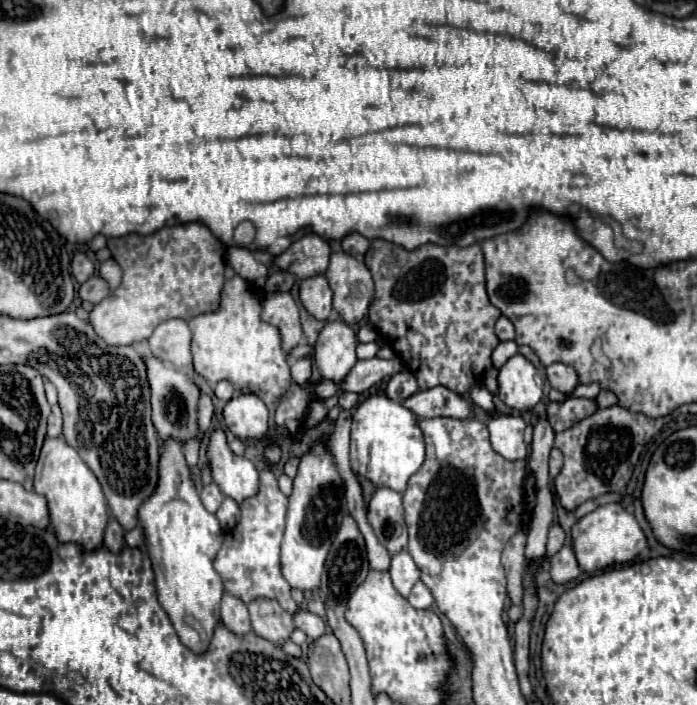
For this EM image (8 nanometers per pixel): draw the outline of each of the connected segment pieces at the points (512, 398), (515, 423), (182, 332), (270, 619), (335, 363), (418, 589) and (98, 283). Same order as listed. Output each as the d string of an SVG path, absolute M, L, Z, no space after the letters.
M520 353L510 357L500 369L498 397L514 411L532 411L532 407L542 399L542 389L536 385L538 369Z
M498 415L488 423L490 443L496 453L500 453L508 461L526 459L526 443L524 443L526 423L520 415Z
M168 319L154 329L152 337L148 339L148 345L150 351L164 363L170 363L174 367L184 367L192 363L190 341L192 341L192 331L188 323L184 319Z
M264 597L252 599L248 603L248 611L256 635L278 645L290 639L290 633L294 631L292 615L284 611L276 599L264 599Z
M328 321L314 347L314 361L324 379L342 383L358 361L356 333L346 323Z
M421 580L414 586L414 593L412 593L410 599L414 601L414 607L418 607L418 609L428 609L434 603L430 589Z
M100 275L90 277L90 279L80 287L80 297L82 297L84 301L90 301L92 305L100 303L108 293L110 293L110 287L108 287L108 283L106 283Z

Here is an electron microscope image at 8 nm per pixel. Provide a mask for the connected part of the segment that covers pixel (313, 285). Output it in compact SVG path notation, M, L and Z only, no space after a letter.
M324 275L308 277L300 283L300 301L310 315L328 321L332 313L332 289Z

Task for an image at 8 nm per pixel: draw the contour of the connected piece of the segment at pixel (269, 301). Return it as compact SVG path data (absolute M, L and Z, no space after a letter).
M270 293L262 301L262 321L276 325L282 333L282 349L290 353L302 339L298 305L290 293Z

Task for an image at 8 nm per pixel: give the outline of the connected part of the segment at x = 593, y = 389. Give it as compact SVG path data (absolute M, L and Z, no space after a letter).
M592 383L592 385L578 385L572 393L570 393L570 397L584 397L584 399L596 399L596 395L598 395L598 391L600 391L600 387L596 385L596 383Z

